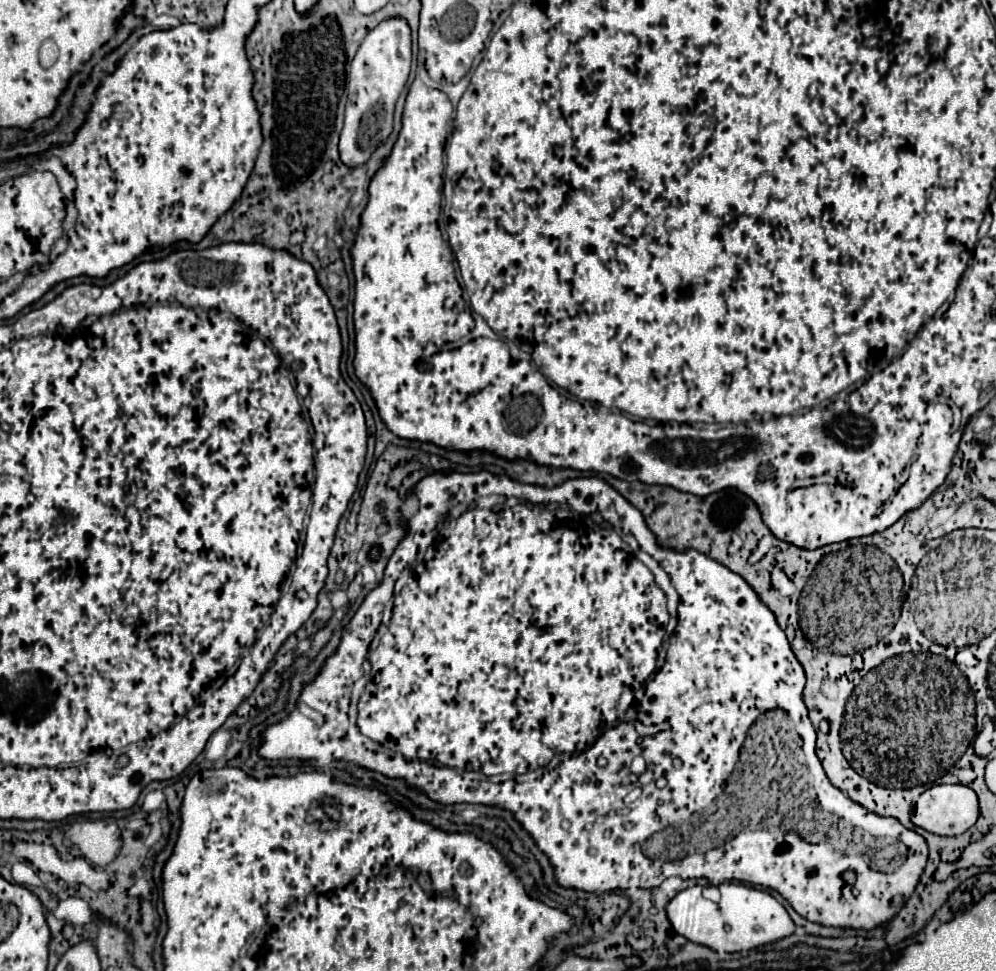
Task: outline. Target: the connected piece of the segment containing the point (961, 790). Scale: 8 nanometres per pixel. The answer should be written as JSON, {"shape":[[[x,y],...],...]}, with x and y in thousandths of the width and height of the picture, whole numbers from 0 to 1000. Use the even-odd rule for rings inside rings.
{"shape":[[[939,808],[923,819],[915,833],[915,848],[939,860],[965,860],[979,850],[983,839],[981,819],[969,808]]]}

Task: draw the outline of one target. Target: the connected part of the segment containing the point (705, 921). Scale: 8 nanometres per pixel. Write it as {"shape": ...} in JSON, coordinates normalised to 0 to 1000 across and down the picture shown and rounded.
{"shape":[[[729,908],[721,915],[724,922],[722,928],[708,926],[706,911],[696,911],[682,918],[670,930],[670,946],[676,953],[678,961],[716,979],[738,981],[782,969],[798,959],[798,951],[794,949],[788,934],[770,918],[743,908]]]}

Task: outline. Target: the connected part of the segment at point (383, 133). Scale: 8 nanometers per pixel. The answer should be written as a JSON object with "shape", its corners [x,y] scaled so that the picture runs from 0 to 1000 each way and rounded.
{"shape":[[[405,18],[385,20],[364,40],[354,65],[350,83],[350,104],[346,114],[346,131],[342,135],[342,166],[358,172],[368,166],[379,145],[385,145],[395,133],[395,112],[405,94],[413,69],[413,28]]]}

